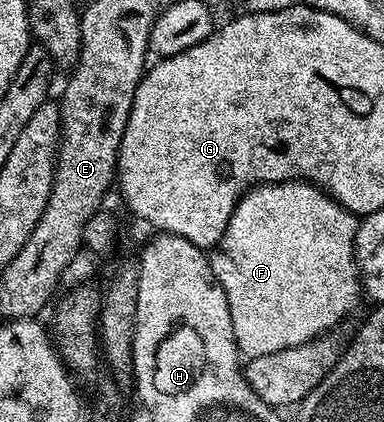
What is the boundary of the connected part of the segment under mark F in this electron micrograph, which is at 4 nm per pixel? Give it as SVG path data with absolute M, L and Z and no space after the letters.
M286 180L283 184L260 184L242 195L228 222L226 233L222 235L220 242L214 245L209 258L214 277L218 279L228 298L228 310L232 314L232 334L238 343L238 351L243 357L274 354L325 337L329 328L336 327L357 306L358 298L360 300L360 285L358 266L354 258L354 239L359 221L359 217L349 212L343 204L338 204L322 189L315 184L306 183L305 180Z

